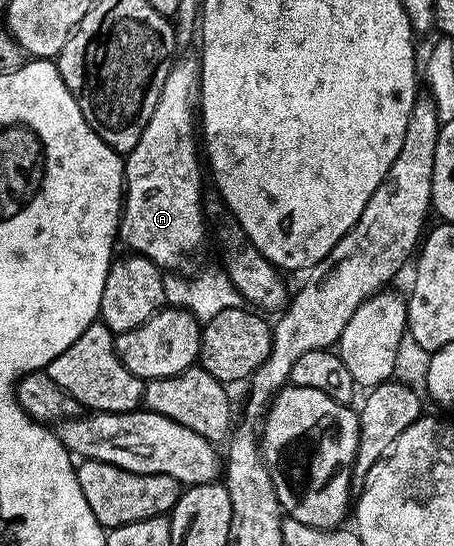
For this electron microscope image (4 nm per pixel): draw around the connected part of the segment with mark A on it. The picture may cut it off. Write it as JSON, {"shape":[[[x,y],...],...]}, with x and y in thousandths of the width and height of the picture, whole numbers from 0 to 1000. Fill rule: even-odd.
{"shape":[[[394,99],[374,121],[361,163],[352,163],[344,200],[335,200],[335,214],[326,214],[326,229],[317,229],[308,258],[300,258],[300,273],[291,273],[273,291],[273,370],[260,412],[260,438],[267,451],[271,445],[280,452],[280,462],[333,474],[355,493],[399,491],[392,487],[416,467],[432,465],[454,438],[458,396],[449,385],[449,355],[445,357],[449,306],[441,297],[441,262],[432,253],[432,170],[443,165],[443,106],[434,99]]]}

